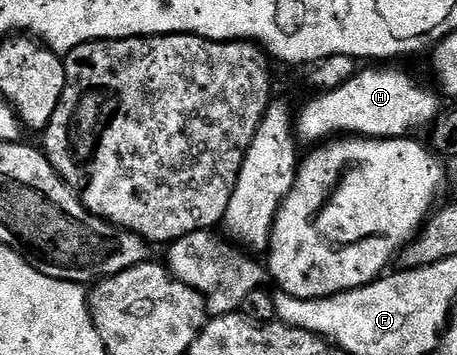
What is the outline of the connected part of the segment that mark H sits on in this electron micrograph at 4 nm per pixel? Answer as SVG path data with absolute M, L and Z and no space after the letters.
M367 66L335 89L320 91L297 112L297 136L300 141L323 142L346 134L351 138L389 140L403 138L410 128L430 125L441 111L440 97L416 86L395 66Z

